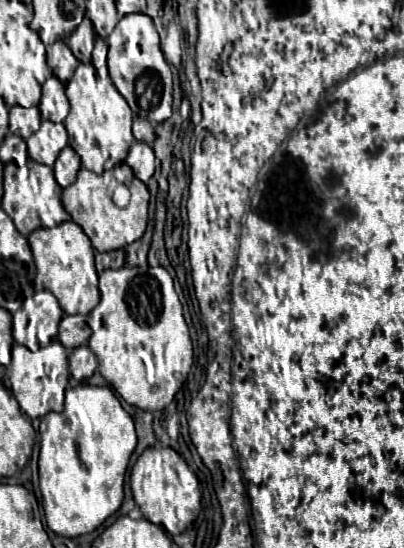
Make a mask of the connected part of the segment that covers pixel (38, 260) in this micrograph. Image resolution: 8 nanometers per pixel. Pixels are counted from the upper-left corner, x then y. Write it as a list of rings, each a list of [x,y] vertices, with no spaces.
[[[65,221],[53,228],[41,227],[29,235],[29,245],[35,257],[35,290],[49,289],[61,309],[69,315],[83,313],[87,315],[99,303],[99,279],[95,268],[95,250],[87,235],[75,221]]]

